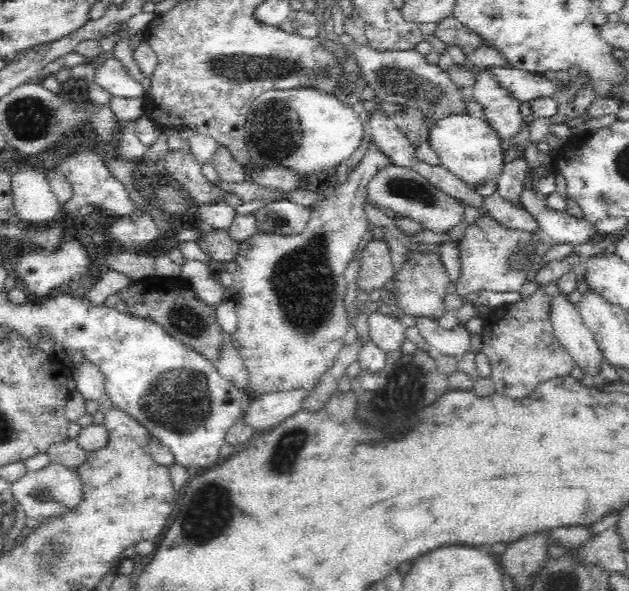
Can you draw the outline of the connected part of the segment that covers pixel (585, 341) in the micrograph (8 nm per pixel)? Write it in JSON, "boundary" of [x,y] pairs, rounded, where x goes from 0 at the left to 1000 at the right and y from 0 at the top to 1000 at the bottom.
{"boundary":[[[893,496],[878,506],[879,528],[876,545],[882,569],[890,584],[903,596],[914,621],[925,628],[928,638],[948,638],[952,645],[946,653],[957,653],[954,624],[960,616],[960,606],[932,555],[916,519],[908,514]]]}

